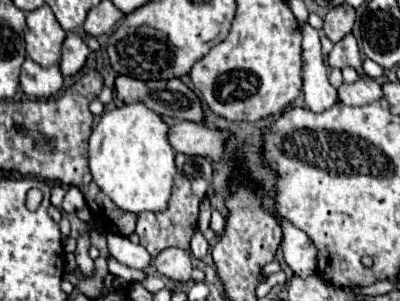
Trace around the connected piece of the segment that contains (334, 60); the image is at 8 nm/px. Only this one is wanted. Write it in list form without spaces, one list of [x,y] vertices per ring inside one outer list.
[[[347,34],[341,42],[335,44],[335,48],[331,50],[331,54],[327,56],[329,66],[333,68],[345,68],[351,66],[355,68],[359,74],[363,74],[363,64],[361,64],[361,56],[359,56],[359,48],[357,48],[357,40],[353,34]]]

